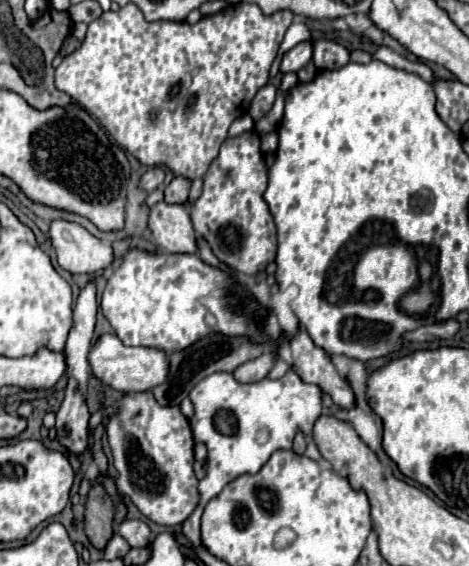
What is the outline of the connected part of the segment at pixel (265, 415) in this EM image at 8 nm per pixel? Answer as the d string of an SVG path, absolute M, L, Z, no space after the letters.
M288 370L278 380L264 378L260 382L252 382L252 384L240 384L238 380L234 380L232 374L218 372L218 374L206 376L202 382L196 384L196 388L190 392L190 400L194 404L194 416L190 420L190 426L192 426L194 440L206 444L208 460L206 460L206 476L198 484L200 502L198 502L198 506L192 515L182 525L183 534L189 541L196 546L204 547L200 532L204 506L206 506L206 502L210 498L218 496L228 482L232 482L234 478L238 478L242 474L256 474L268 462L272 452L276 452L276 450L290 450L294 434L298 430L302 430L304 434L312 434L312 426L314 426L314 422L318 420L318 416L322 412L320 396L322 396L320 388L314 386L314 384L302 382L302 378L294 370Z

